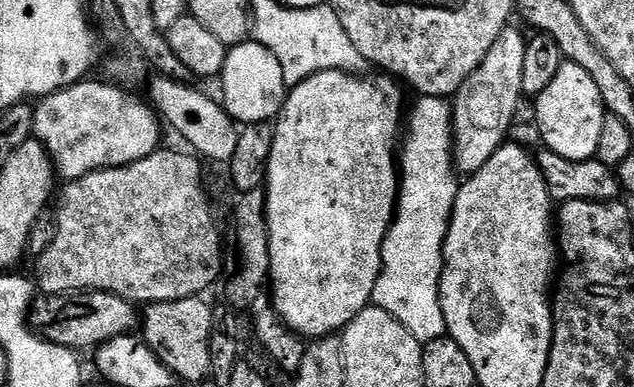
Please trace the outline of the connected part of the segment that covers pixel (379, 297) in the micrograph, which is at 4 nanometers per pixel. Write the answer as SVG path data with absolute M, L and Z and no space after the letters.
M429 95L415 101L412 116L409 119L407 116L402 146L398 151L400 193L396 196L396 217L380 250L380 276L374 285L372 303L390 313L410 337L423 345L445 338L448 330L440 304L439 285L458 175L454 170L451 102Z

